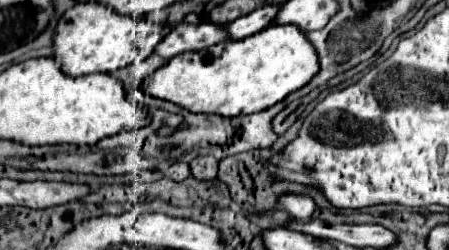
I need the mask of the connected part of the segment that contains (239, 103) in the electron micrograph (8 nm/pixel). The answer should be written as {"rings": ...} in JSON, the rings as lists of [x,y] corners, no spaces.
{"rings":[[[273,24],[243,40],[229,40],[227,44],[205,48],[205,52],[185,52],[175,56],[149,76],[143,90],[191,112],[239,116],[271,108],[291,92],[307,86],[317,72],[317,50],[309,44],[305,32],[291,24]]]}

